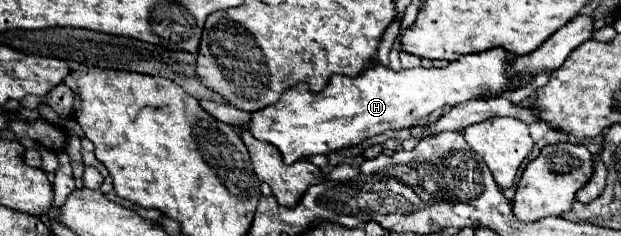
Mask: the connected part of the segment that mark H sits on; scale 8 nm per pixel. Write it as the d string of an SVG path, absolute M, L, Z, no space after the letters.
M488 49L482 53L472 53L472 55L462 55L456 61L452 61L444 69L402 69L400 73L392 71L390 67L370 67L362 71L358 77L344 77L344 75L332 75L330 83L324 87L322 93L312 95L302 83L290 87L288 91L282 93L276 105L268 105L260 111L250 113L248 123L240 123L240 129L250 131L256 139L272 143L284 157L284 163L294 163L302 157L318 155L318 153L332 153L342 147L354 147L378 133L384 131L398 131L404 127L410 127L414 121L428 117L434 109L446 109L454 107L458 103L466 103L472 99L482 99L482 93L492 91L492 93L504 93L508 91L508 81L506 81L506 69L508 67L508 55L504 49Z

